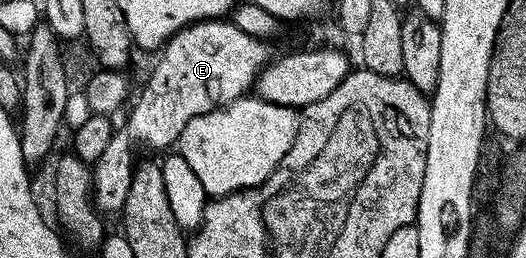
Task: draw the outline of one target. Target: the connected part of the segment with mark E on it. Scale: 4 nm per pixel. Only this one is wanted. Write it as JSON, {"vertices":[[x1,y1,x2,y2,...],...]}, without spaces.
{"vertices":[[205,19,198,23,190,23,187,27,183,27,182,30,179,31,178,34,172,36,171,39,168,40,167,43,164,44,162,50,159,52,160,60,156,63,156,68,153,69,152,72,148,75,148,80,144,83,144,88,140,91,140,96,135,99,131,104,132,112,128,115,128,124,125,125,124,128,117,130,115,134,113,134,112,140,110,141,110,145,106,145,106,149,102,149,102,157,98,157,98,161,94,164,91,164,91,172,92,172,92,192,91,199,92,204,99,212,101,216,108,217,108,215,112,215,115,213,123,212,124,206,126,205,126,197,130,193,130,181,132,180,132,173,136,170,136,165,138,162,138,156,136,156,136,146,141,143,144,147,153,147,154,150,163,152,165,149,163,147,168,147,171,145,179,144,180,142,180,134,182,133,182,129,186,129,186,125,190,125,190,121,194,121,194,117,198,117,199,115,205,115,206,113,210,113,211,111,217,111,219,107,227,107,229,103,233,103,235,99,245,98,255,88,256,80,259,79,261,71,264,70,265,67,268,66,270,62,270,54,268,55,268,47,269,44,262,39,256,39,253,36,249,35,249,33,244,33,242,29,238,29,235,27,234,23,231,21,221,21,220,19]]}

